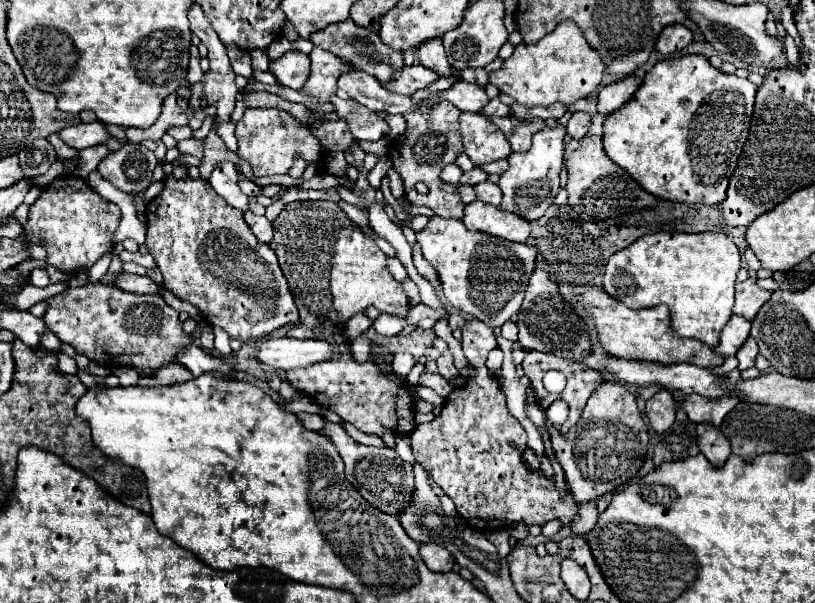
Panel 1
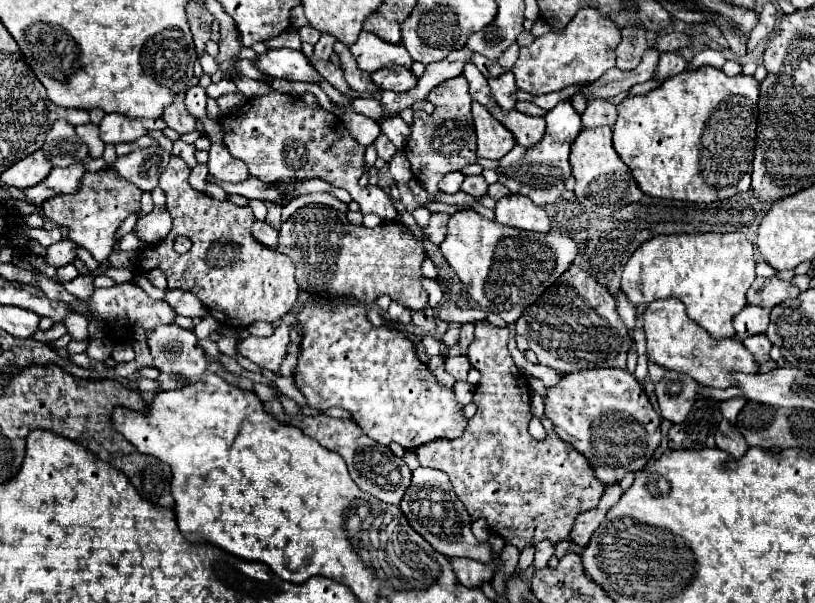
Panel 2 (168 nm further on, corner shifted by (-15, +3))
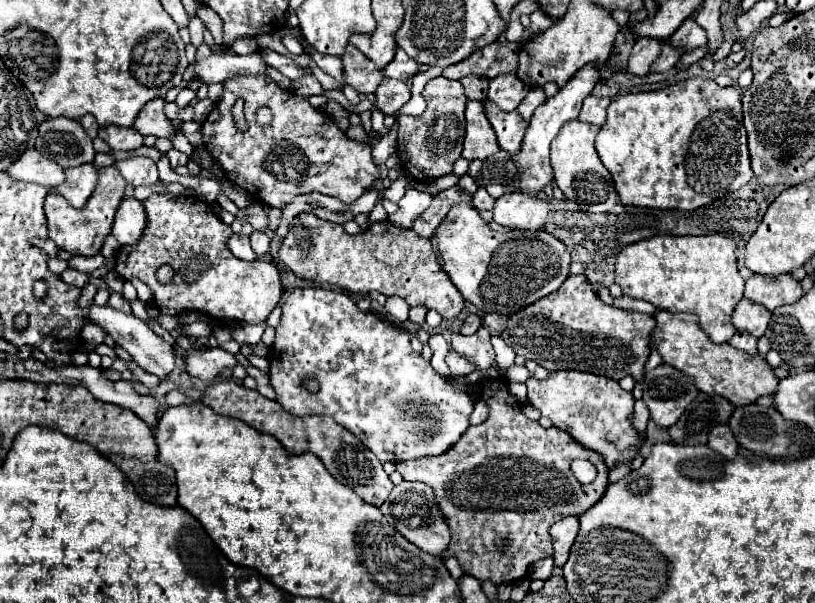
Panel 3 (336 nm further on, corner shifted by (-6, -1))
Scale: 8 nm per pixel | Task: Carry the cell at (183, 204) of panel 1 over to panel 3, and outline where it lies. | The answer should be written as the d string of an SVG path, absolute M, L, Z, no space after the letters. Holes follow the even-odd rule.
M152 193L144 201L144 207L148 213L148 227L144 231L144 237L136 245L120 247L116 255L116 271L120 277L138 277L140 281L144 281L152 289L154 299L160 305L160 311L168 315L176 315L180 311L200 311L212 319L226 323L228 321L264 323L268 319L270 311L278 305L284 291L278 267L274 263L254 263L254 261L236 259L228 249L228 239L234 233L232 227L222 223L206 201L200 201L196 197L174 197L170 193L162 193L162 195ZM166 263L172 265L176 271L174 281L168 285L160 283L154 275L156 269Z

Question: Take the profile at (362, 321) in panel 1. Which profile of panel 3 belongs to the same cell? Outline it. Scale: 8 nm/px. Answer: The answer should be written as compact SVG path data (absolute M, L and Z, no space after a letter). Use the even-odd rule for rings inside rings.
M388 297L384 309L398 323L404 323L408 319L408 311L410 311L410 307L400 297Z

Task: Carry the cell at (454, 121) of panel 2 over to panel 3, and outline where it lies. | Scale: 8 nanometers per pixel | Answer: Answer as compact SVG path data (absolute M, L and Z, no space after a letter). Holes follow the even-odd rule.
M436 77L426 83L422 97L426 99L426 111L418 117L400 115L398 117L398 157L402 171L422 183L432 181L442 175L452 173L456 159L462 155L464 141L464 107L466 95L460 81L450 81L446 77Z

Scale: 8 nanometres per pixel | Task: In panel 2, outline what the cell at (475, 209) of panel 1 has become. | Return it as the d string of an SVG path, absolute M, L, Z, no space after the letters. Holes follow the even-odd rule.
M509 193L495 207L495 221L501 225L525 229L525 231L541 231L547 233L551 229L547 211L539 205L533 205L531 199Z

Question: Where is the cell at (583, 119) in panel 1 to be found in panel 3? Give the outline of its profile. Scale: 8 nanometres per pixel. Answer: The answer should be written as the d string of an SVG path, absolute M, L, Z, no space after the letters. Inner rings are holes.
M590 95L590 97L584 99L584 105L582 105L582 111L580 111L578 119L600 127L606 121L608 105L610 105L610 99L600 99L600 97L592 97Z

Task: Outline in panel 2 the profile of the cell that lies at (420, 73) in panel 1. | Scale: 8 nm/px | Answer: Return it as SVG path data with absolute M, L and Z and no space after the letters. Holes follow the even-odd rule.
M387 65L383 69L377 69L375 73L371 73L371 79L375 81L375 85L379 85L379 89L391 89L391 91L409 91L415 87L417 77L399 65Z

